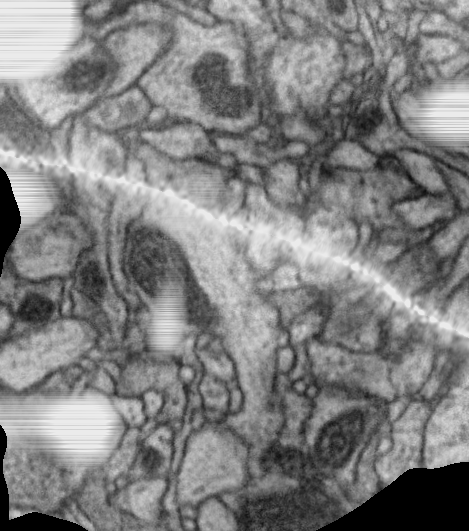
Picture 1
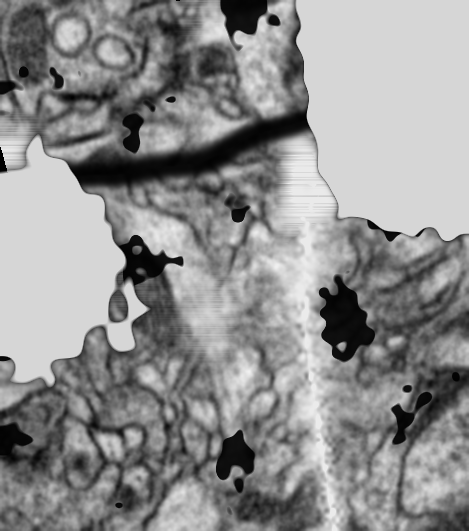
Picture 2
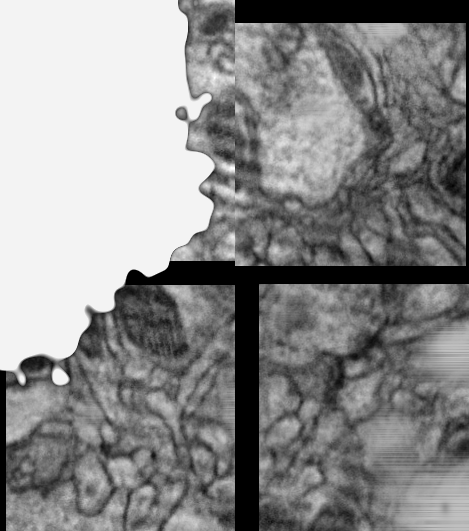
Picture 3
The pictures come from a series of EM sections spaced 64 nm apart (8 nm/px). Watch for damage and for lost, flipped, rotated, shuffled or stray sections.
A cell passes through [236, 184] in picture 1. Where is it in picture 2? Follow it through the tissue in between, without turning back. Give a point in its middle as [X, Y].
[230, 230]

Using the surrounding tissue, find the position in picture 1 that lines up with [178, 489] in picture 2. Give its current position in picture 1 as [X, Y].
[199, 444]

